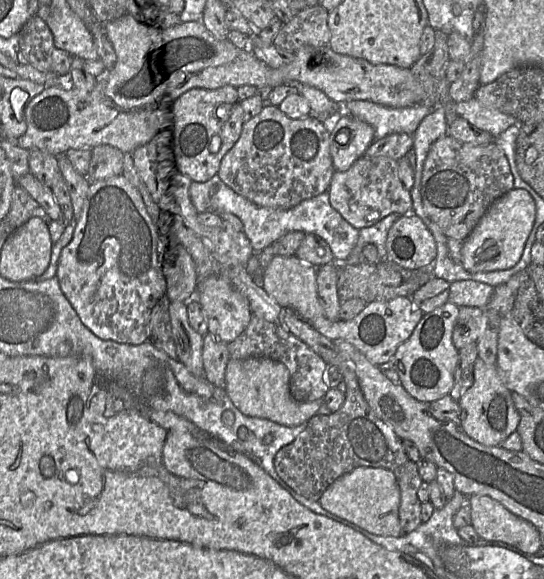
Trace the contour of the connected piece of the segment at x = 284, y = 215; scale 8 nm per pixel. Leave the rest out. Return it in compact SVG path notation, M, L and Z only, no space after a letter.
M214 175L206 182L191 182L190 196L198 213L231 213L237 216L244 226L243 231L255 253L262 251L289 232L301 231L305 234L315 234L324 239L333 253L334 262L342 263L348 260L359 236L359 230L349 224L331 206L328 190L315 197L303 200L292 208L275 209L254 204L237 194L217 175Z

